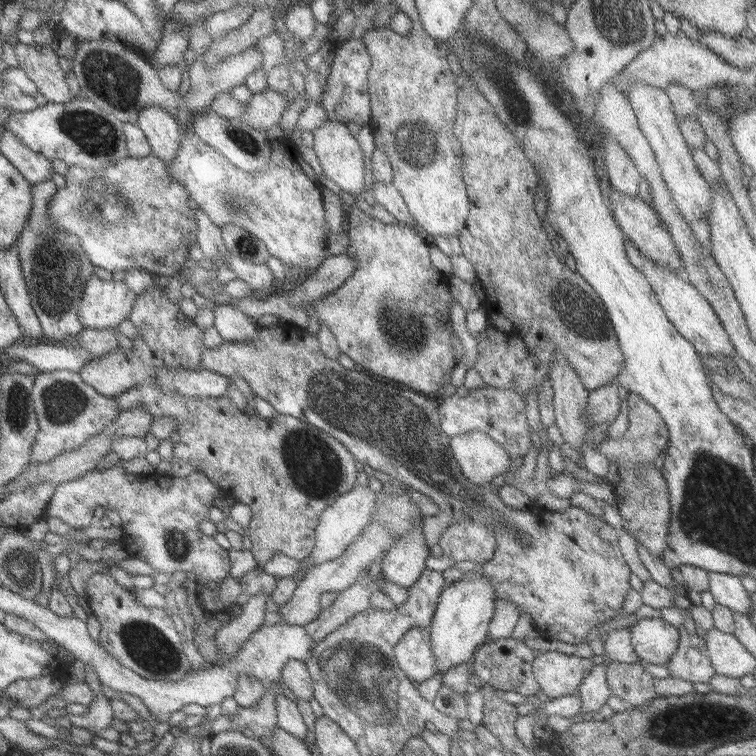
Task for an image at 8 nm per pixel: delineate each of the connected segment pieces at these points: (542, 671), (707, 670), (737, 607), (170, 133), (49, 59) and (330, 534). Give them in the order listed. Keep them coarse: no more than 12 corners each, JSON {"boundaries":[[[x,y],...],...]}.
{"boundaries":[[[543,651],[531,672],[548,699],[576,696],[587,658]],[[678,628],[679,642],[664,664],[669,676],[709,682],[711,666],[705,644]],[[707,573],[707,592],[731,612],[749,615],[740,577]],[[157,106],[139,110],[137,125],[163,166],[179,145],[176,117]],[[13,44],[16,66],[47,103],[69,102],[49,46]],[[355,484],[319,514],[311,552],[337,558],[370,520],[376,492]]]}

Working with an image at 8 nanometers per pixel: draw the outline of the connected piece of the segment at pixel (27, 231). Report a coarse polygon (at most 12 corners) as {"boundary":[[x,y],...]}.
{"boundary":[[31,185],[13,247],[42,340],[73,338],[93,266],[47,218],[57,191]]}

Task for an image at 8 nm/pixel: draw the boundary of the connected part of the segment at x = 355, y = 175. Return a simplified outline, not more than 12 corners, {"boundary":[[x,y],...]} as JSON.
{"boundary":[[344,123],[312,132],[324,176],[349,194],[363,192],[365,162]]}

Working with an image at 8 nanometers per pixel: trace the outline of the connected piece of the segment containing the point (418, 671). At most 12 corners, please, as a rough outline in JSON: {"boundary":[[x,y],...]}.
{"boundary":[[411,628],[393,646],[398,669],[420,683],[437,674],[428,629]]}

